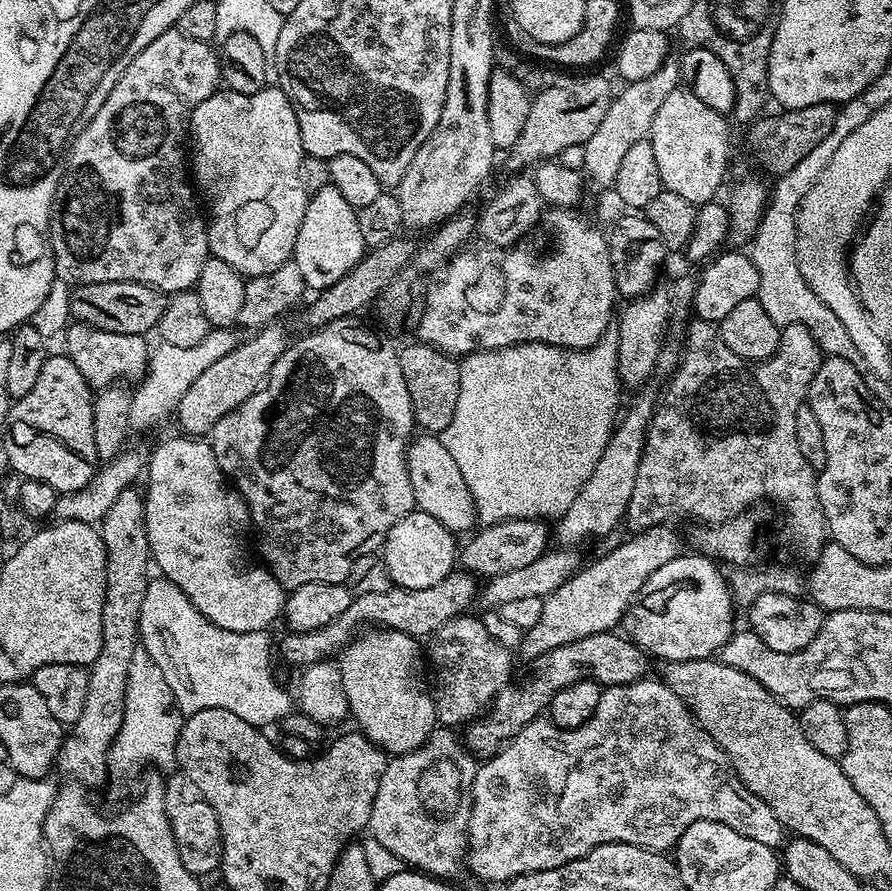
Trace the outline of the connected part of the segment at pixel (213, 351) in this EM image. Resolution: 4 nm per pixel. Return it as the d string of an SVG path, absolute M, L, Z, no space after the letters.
M212 328L206 338L202 338L202 342L198 342L196 346L170 346L161 343L160 349L151 353L148 371L139 383L140 389L132 396L132 428L148 428L151 424L158 423L167 412L169 415L182 398L182 394L190 390L194 378L198 378L198 374L218 362L218 358L226 358L226 354L236 348L238 337L234 333L235 331L226 328Z

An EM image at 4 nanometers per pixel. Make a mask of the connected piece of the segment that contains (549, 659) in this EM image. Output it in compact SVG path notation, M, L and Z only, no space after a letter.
M615 631L590 634L586 638L578 638L578 642L558 646L558 650L550 650L531 661L527 665L528 673L521 678L520 684L510 682L496 695L490 711L473 719L463 729L462 743L465 749L476 758L495 756L507 741L517 736L531 720L537 719L547 709L558 690L570 686L576 680L593 680L598 685L607 686L645 679L649 675L649 657L627 635L616 635Z

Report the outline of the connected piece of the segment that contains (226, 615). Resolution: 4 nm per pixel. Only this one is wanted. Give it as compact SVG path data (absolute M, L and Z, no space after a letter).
M187 434L177 435L177 440L164 440L152 452L148 464L146 460L146 472L148 468L148 492L143 493L144 498L144 525L148 531L148 546L150 549L151 559L161 568L163 579L174 582L174 586L178 586L182 590L182 594L186 594L186 598L190 598L190 602L200 613L210 622L214 622L222 630L230 630L231 632L262 632L271 629L271 624L275 620L281 619L284 611L284 602L286 599L286 589L276 581L271 572L264 567L263 563L254 561L248 557L248 532L250 536L250 517L248 514L248 503L244 501L244 497L236 491L235 487L226 485L226 477L221 472L218 462L212 453L211 443L204 438L193 438Z

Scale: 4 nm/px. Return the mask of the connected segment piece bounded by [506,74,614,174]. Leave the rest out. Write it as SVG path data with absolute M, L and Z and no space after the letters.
M580 74L577 80L568 80L565 84L552 84L531 97L530 114L518 142L507 149L509 173L520 174L541 163L545 158L556 158L566 146L585 144L598 130L598 122L606 118L606 110L612 105L614 88L611 88L600 76Z

